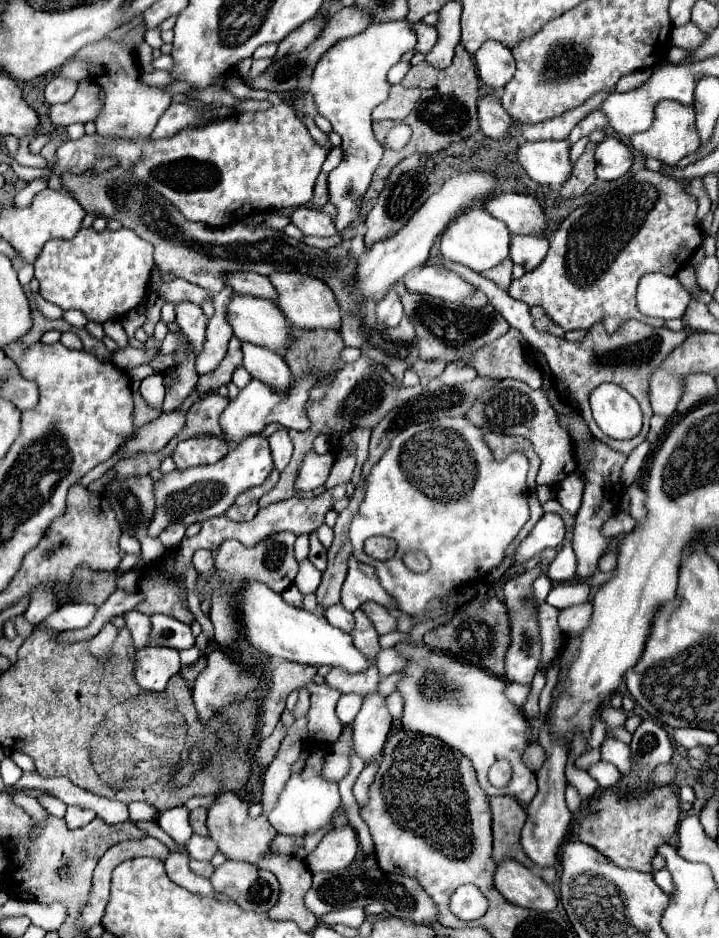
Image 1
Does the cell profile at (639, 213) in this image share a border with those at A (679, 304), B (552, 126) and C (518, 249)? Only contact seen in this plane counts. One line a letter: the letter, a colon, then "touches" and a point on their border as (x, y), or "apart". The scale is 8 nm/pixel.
A: touches (636, 290)
B: apart
C: touches (544, 256)

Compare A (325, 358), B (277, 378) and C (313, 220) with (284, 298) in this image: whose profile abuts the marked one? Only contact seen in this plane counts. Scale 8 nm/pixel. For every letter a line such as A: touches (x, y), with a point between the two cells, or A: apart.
A: touches (314, 328)
B: apart
C: apart

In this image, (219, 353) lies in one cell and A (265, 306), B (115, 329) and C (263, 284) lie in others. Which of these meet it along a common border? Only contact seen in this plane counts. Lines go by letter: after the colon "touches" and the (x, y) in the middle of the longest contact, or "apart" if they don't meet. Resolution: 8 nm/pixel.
A: touches (225, 315)
B: apart
C: touches (229, 287)

